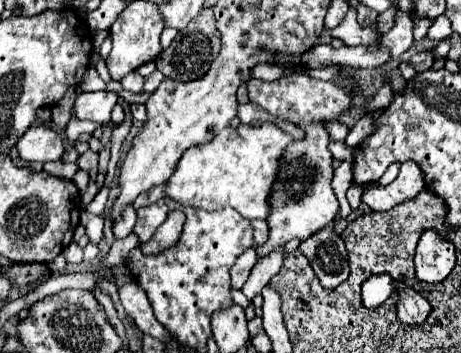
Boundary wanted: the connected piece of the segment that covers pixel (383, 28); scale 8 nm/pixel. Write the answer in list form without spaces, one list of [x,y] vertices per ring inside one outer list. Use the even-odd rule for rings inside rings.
[[[387,10],[387,12],[379,14],[379,18],[377,18],[377,30],[381,34],[385,34],[385,32],[389,32],[393,28],[393,16],[395,16],[395,10]]]

